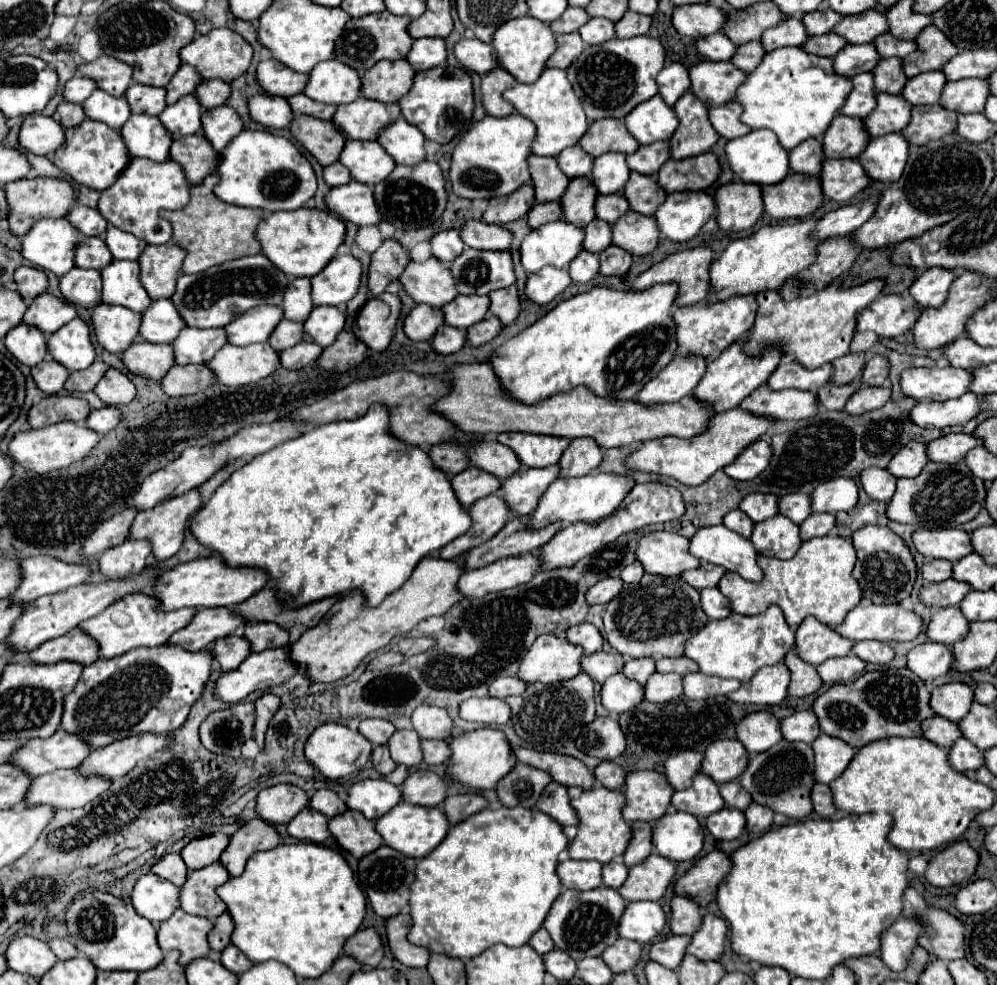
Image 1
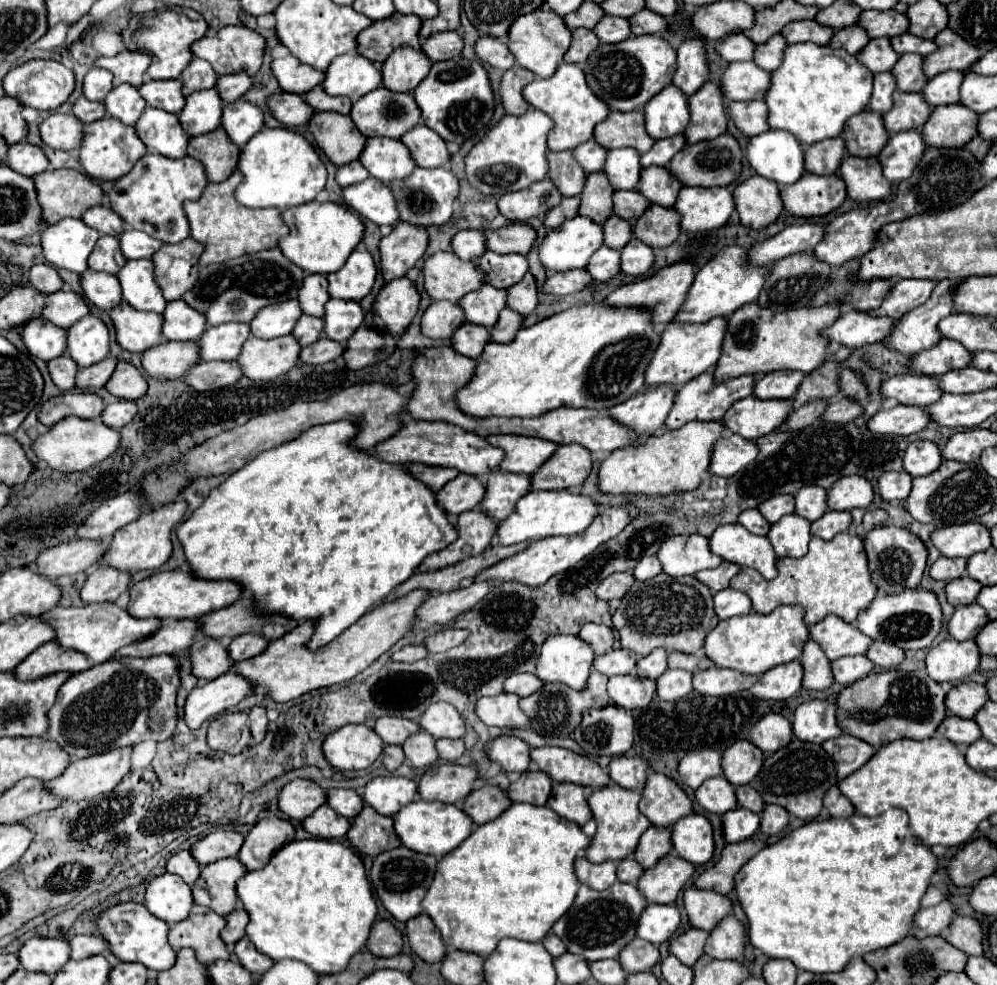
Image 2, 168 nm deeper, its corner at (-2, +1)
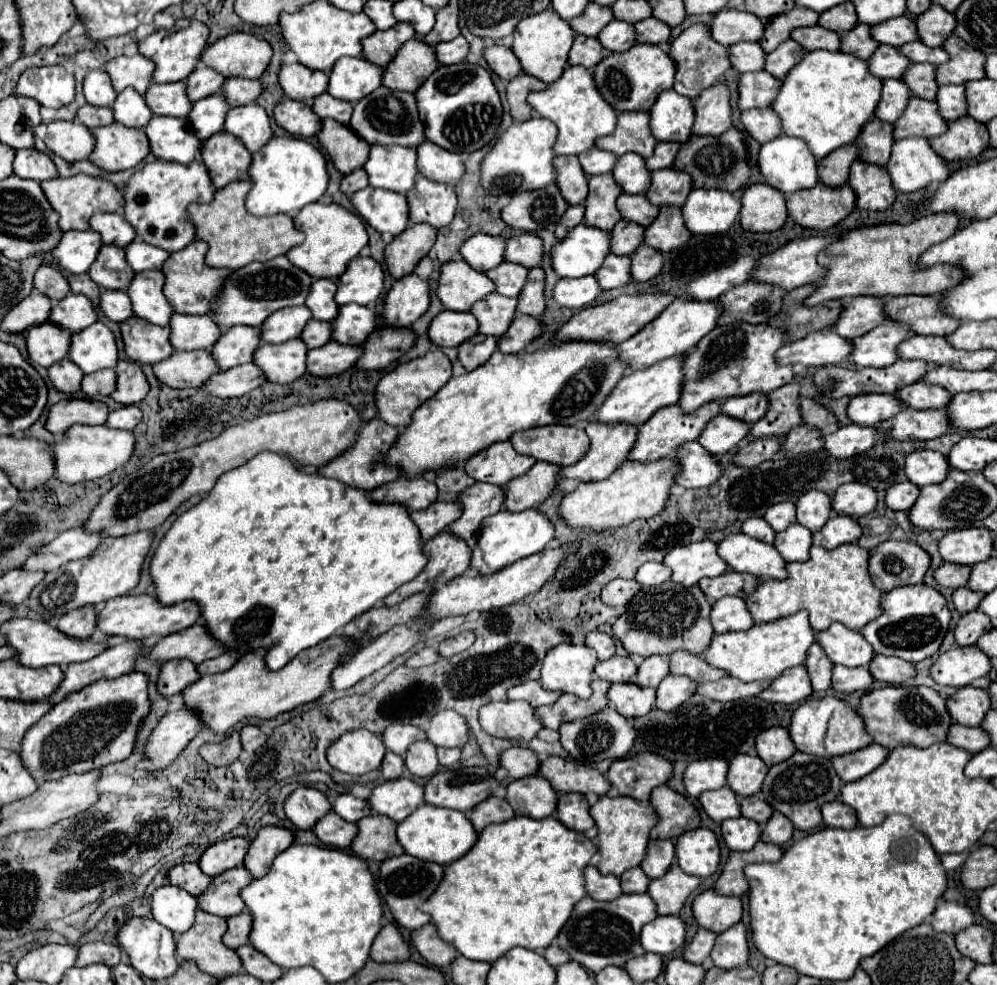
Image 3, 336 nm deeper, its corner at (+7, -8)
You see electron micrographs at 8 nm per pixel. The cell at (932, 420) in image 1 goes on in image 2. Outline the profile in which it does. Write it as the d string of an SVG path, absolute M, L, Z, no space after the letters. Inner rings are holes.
M896 405L890 409L878 411L872 419L868 419L866 427L870 433L880 435L912 435L922 431L930 423L930 417L920 407Z

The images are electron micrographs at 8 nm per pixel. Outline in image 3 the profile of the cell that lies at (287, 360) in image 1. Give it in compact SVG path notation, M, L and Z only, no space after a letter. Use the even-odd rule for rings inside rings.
M327 342L325 346L319 346L307 352L307 372L315 376L341 374L353 368L359 356L361 356L361 346L353 348L345 344Z

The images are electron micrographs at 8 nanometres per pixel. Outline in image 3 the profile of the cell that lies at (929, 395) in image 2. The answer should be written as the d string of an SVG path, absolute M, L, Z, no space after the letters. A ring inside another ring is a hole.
M861 392L849 402L849 418L855 424L877 426L879 422L895 416L905 404L895 394L877 394L877 392Z

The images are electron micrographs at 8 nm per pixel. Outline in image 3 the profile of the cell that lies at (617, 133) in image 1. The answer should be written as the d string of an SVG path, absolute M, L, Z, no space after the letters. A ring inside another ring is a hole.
M623 112L619 114L617 128L613 134L597 140L597 148L607 152L617 152L617 156L635 152L643 158L649 158L655 148L655 140L649 132L649 114L647 112Z

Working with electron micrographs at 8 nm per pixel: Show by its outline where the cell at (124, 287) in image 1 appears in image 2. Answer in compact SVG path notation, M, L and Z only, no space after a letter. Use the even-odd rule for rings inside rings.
M152 259L128 261L126 267L118 273L122 285L122 297L138 311L162 313L166 309L166 299L162 289L154 281L154 263Z

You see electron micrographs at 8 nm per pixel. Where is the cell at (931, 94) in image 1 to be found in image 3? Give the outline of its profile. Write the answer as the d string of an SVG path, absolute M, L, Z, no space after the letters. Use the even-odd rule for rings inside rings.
M939 86L935 102L939 106L939 114L945 120L965 116L965 86Z

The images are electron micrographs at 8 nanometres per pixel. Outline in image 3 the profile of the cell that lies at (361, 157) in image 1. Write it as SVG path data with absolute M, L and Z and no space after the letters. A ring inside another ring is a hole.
M371 146L371 154L365 162L369 184L375 188L405 194L415 182L415 148L403 146Z

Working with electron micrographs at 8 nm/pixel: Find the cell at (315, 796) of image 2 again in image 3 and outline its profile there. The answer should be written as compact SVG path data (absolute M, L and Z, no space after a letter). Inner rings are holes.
M299 786L285 798L283 810L295 828L311 830L321 816L331 812L331 802L323 792L311 786Z

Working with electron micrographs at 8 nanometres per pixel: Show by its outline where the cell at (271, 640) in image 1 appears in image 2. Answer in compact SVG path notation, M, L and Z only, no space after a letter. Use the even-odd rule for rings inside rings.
M242 635L238 639L232 639L226 647L230 659L234 661L242 661L242 659L250 659L254 655L260 655L266 649L268 641L262 639L260 635Z

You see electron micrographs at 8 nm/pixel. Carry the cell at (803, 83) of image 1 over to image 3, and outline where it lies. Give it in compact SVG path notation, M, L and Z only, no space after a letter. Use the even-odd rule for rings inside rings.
M813 50L805 52L799 64L795 64L781 82L781 90L773 100L771 108L781 118L781 130L787 136L801 138L809 144L809 150L815 158L823 158L835 148L841 148L853 142L865 122L873 118L875 106L881 98L881 80L871 76L867 70L865 60L857 60L843 52L827 52L827 50Z

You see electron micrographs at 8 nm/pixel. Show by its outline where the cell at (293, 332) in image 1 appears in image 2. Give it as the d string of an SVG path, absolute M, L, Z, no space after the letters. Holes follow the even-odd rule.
M302 315L292 333L294 333L294 337L298 339L298 343L302 347L312 345L316 339L322 337L322 319L310 317L310 315Z

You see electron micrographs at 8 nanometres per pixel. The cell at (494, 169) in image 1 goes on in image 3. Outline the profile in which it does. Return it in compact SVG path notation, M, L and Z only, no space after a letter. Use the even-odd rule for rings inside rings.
M531 118L527 122L513 122L501 138L493 144L487 156L481 162L479 180L485 192L493 196L515 196L527 190L543 188L545 184L555 180L555 170L551 166L553 160L553 142L557 138L557 126L547 118Z

